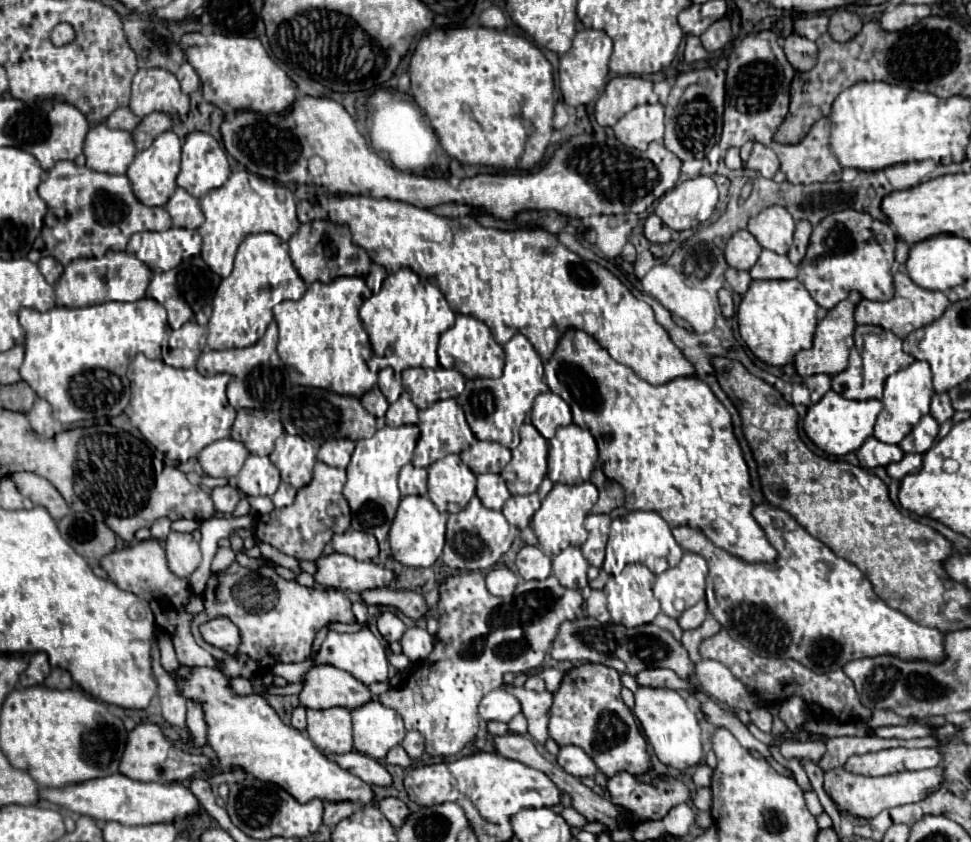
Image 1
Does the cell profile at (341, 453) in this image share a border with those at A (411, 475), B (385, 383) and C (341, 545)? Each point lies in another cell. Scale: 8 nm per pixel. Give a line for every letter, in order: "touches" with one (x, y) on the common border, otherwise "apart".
A: apart
B: apart
C: apart

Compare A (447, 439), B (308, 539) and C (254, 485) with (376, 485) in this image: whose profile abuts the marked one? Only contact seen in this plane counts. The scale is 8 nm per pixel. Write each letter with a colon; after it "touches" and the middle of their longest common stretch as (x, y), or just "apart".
A: touches (419, 431)
B: touches (350, 510)
C: apart

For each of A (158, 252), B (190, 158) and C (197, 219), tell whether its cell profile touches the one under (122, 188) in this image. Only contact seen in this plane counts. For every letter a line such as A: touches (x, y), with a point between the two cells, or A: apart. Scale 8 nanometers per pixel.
A: touches (144, 231)
B: apart
C: touches (169, 215)

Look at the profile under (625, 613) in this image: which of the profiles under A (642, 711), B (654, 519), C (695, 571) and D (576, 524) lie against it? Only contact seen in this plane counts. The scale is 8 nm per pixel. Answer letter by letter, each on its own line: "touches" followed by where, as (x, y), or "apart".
A: apart
B: touches (648, 568)
C: touches (659, 603)
D: apart

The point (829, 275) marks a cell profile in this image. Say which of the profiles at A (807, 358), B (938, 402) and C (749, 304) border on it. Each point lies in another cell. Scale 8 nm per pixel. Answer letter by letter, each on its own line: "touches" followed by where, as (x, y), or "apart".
A: touches (837, 303)
B: apart
C: touches (808, 291)

